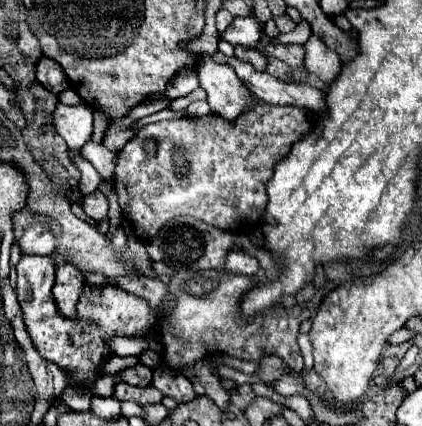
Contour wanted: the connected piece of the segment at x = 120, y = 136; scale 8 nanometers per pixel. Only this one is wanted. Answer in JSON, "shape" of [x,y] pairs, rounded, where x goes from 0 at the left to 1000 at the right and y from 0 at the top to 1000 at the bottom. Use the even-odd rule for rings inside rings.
{"shape":[[[301,296],[254,300],[249,319],[244,319],[244,343],[254,343],[263,357],[282,357],[315,324],[320,324],[320,305],[315,300],[301,300]]]}

